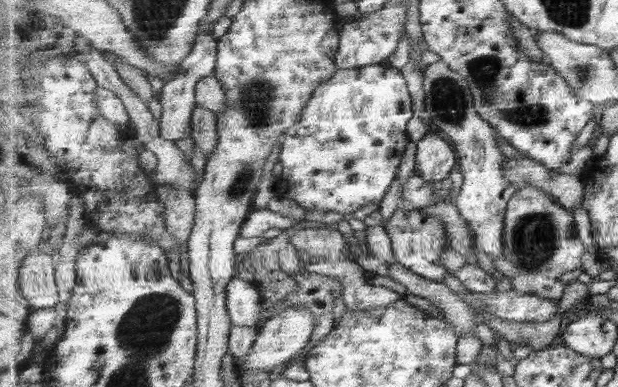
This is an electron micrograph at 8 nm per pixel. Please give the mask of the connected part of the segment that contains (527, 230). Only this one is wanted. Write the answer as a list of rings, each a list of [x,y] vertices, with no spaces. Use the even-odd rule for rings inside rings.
[[[527,187],[514,193],[507,206],[504,220],[504,250],[502,256],[493,261],[496,271],[510,280],[511,289],[522,293],[534,292],[538,296],[558,301],[564,296],[568,284],[585,271],[584,260],[582,260],[584,253],[586,248],[578,238],[572,212],[556,204],[546,192],[535,187]]]

